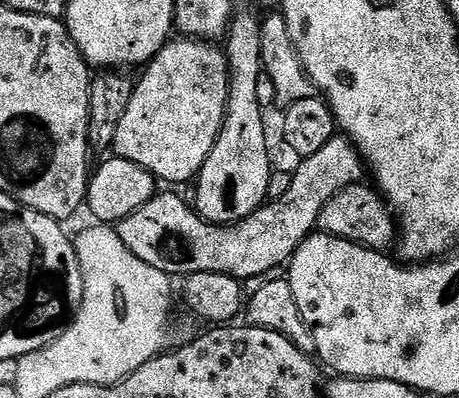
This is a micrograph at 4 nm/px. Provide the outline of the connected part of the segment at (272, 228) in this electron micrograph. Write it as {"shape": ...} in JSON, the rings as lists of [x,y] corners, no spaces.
{"shape":[[[346,136],[326,140],[321,150],[299,165],[291,171],[290,192],[286,196],[269,201],[241,222],[206,222],[178,195],[157,192],[138,212],[115,223],[116,235],[138,260],[146,260],[150,268],[169,276],[222,272],[231,278],[251,280],[271,275],[276,272],[271,270],[291,262],[292,253],[317,229],[316,221],[325,204],[338,192],[363,183],[366,178],[364,159]]]}

